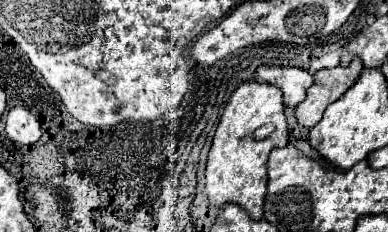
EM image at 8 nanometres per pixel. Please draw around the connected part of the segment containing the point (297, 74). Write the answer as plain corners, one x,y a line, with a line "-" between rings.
259,66
255,72
257,82
267,82
283,90
283,104
295,108
305,100
307,88
313,84
313,78
307,70
301,68
281,68
281,66

